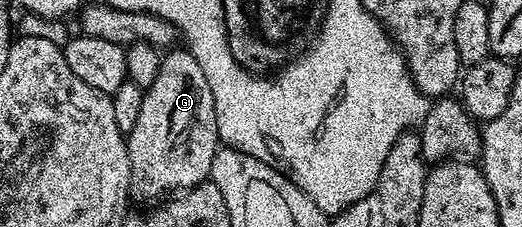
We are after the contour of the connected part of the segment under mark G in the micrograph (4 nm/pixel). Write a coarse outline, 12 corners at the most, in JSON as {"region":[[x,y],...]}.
{"region":[[188,49],[164,52],[127,133],[134,200],[209,179],[211,85]]}

